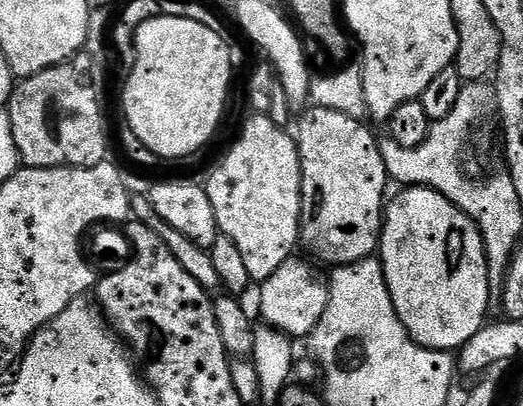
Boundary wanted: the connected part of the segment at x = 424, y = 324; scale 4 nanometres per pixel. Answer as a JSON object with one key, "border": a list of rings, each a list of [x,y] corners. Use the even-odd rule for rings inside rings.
{"border":[[[407,187],[399,190],[399,195],[389,200],[388,206],[384,211],[382,221],[382,237],[380,240],[380,258],[382,268],[386,274],[386,284],[388,293],[392,297],[392,305],[408,333],[415,339],[421,347],[427,347],[433,351],[457,352],[458,348],[463,347],[469,339],[476,337],[476,333],[487,322],[486,310],[490,307],[492,292],[490,289],[490,270],[486,264],[486,242],[482,240],[482,235],[478,231],[478,226],[466,216],[465,213],[448,197],[444,197],[440,192],[432,190],[430,187]]]}

